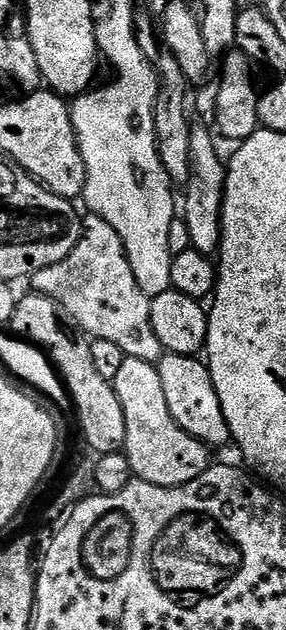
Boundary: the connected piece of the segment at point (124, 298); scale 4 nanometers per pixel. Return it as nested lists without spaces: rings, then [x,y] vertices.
[[[102,218],[90,219],[84,223],[79,244],[66,258],[33,274],[32,289],[63,304],[86,335],[115,340],[126,356],[156,364],[161,361],[163,347],[159,336],[155,336],[155,328],[151,328],[151,299],[135,280],[119,232]]]

